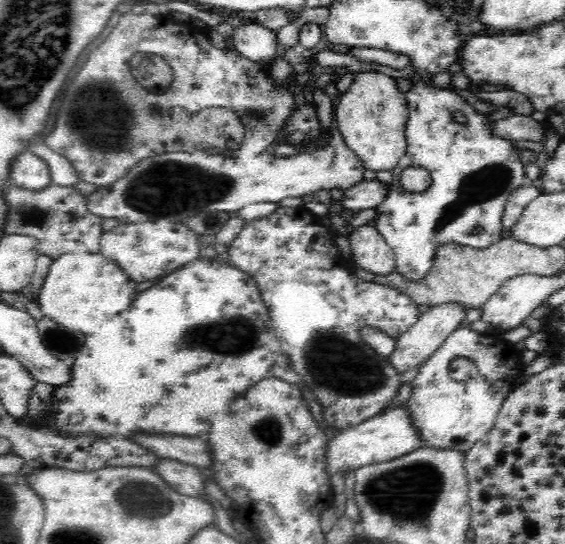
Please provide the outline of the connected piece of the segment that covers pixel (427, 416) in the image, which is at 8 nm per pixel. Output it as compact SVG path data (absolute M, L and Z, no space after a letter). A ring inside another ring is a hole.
M461 326L449 334L432 356L422 363L415 378L408 382L411 384L412 394L404 407L408 410L414 427L419 431L424 446L467 452L475 442L481 440L495 424L503 401L515 389L516 380L523 376L525 364L520 358L522 351L515 347L515 343L503 339L500 334L479 333L471 329L471 326ZM453 358L473 360L477 365L478 376L463 382L451 378L449 364Z

